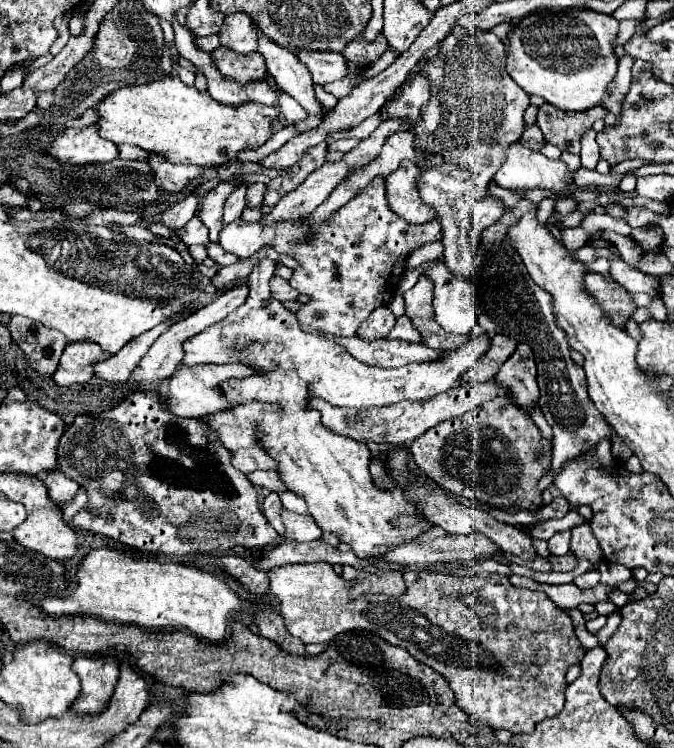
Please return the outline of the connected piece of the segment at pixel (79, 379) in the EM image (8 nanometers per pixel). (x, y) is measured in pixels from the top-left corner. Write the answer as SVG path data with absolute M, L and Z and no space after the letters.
M68 343L62 357L58 371L54 373L54 383L58 387L70 387L78 383L86 383L92 379L92 369L96 363L104 361L106 355L100 347L96 345L80 345L80 343Z

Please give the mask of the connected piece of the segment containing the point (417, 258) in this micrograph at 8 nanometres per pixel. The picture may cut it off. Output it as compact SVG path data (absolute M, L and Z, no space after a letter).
M441 241L424 244L408 257L408 261L406 261L406 273L425 262L442 259L443 250L444 247Z

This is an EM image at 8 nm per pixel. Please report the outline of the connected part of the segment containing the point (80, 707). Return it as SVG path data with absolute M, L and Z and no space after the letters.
M78 657L72 665L80 677L82 691L70 705L76 715L96 715L102 713L112 697L118 681L116 657Z

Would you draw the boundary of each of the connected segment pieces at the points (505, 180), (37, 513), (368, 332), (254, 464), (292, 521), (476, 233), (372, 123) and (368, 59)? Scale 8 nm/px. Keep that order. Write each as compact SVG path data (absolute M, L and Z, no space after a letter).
M516 143L516 145L510 145L508 147L508 153L506 153L506 161L504 165L500 167L500 171L496 173L496 183L504 189L548 189L556 195L556 199L572 199L574 191L576 191L576 185L572 181L572 175L568 171L568 165L564 161L552 161L548 157L544 157L542 153L532 153L530 149L524 149L524 145Z
M24 477L22 483L24 483L22 493L18 489L18 499L14 499L14 501L22 501L22 497L24 497L24 503L28 503L28 507L26 507L28 519L22 523L22 527L14 529L16 541L22 547L32 549L32 551L40 551L40 553L44 553L46 557L52 557L52 559L72 559L78 551L76 531L62 519L62 511L58 509L56 503L52 503L46 485L38 477L36 479Z
M388 307L376 309L376 313L370 313L368 321L364 321L364 325L360 325L358 337L364 339L364 341L384 339L384 337L388 337L394 321L396 321L396 317Z
M234 449L230 451L230 455L232 465L236 465L236 469L240 469L242 473L250 473L256 469L276 469L276 463L260 449Z
M282 509L280 519L286 529L286 533L284 533L286 539L294 539L298 543L308 543L308 541L320 539L320 535L322 535L322 531L316 529L312 517L308 517L308 515L298 515L288 509Z
M486 197L480 199L474 205L474 213L472 213L472 221L470 221L470 229L468 229L468 243L472 247L472 251L478 249L480 241L482 241L482 231L490 225L494 225L498 219L502 217L502 205L500 199L496 197Z
M380 112L368 117L360 125L348 131L336 131L329 134L333 140L342 138L356 138L360 141L366 139L382 123Z
M380 33L374 43L364 43L362 37L356 39L356 41L352 41L352 45L348 45L348 49L344 49L342 55L348 61L356 61L358 65L366 67L366 65L374 63L380 57L380 53L384 53L386 49L388 49L388 43L384 41L384 35Z

